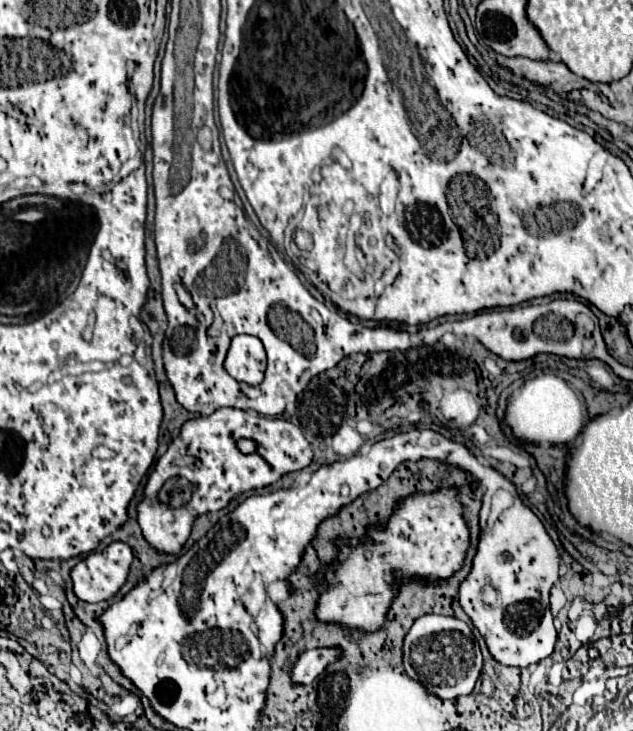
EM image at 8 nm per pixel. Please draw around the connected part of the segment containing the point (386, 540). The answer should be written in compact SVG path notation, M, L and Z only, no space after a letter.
M441 487L431 493L413 493L399 499L391 517L385 523L373 523L367 529L365 539L335 537L333 543L339 549L337 557L323 569L321 593L315 605L315 617L321 623L337 623L345 629L375 633L379 631L389 615L389 609L401 589L411 581L445 581L453 577L465 563L469 549L469 525L463 515L463 503L459 501L459 487Z

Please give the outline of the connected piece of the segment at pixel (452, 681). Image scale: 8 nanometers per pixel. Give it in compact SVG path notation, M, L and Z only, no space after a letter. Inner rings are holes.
M423 615L405 635L403 665L407 675L423 683L427 691L441 699L453 699L473 691L483 667L483 657L467 623L447 615Z

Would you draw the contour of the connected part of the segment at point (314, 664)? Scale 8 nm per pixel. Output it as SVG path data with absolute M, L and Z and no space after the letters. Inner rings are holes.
M311 649L305 651L297 663L293 665L291 671L291 681L293 685L309 685L331 661L335 661L339 657L337 649Z

